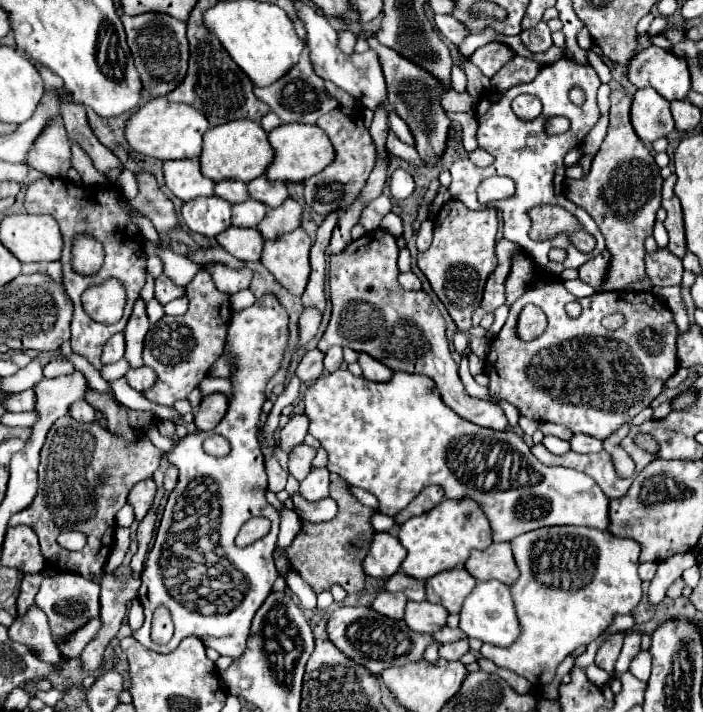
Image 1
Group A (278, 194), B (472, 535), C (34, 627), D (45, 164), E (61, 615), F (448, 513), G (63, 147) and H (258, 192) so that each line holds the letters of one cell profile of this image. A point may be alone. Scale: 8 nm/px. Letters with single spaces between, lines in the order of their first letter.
A H
B F
C
D G
E

